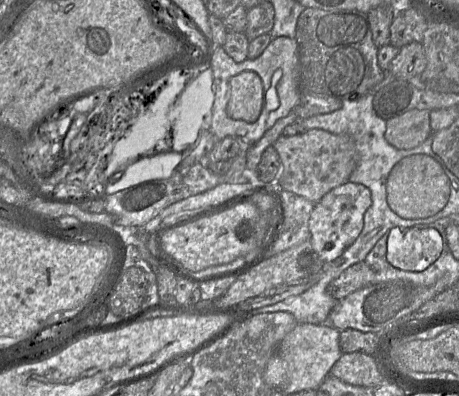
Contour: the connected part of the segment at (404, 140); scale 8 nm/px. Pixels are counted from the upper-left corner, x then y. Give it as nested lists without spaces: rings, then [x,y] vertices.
[[[408,110],[386,120],[385,139],[397,149],[411,149],[431,135],[430,111]]]

